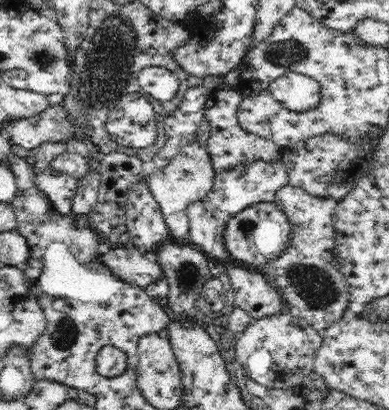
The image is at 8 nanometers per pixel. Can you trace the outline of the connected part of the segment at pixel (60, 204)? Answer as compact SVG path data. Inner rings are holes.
M44 169L37 176L37 187L49 195L59 213L74 212L74 198L78 190L78 180L75 177L63 171Z

